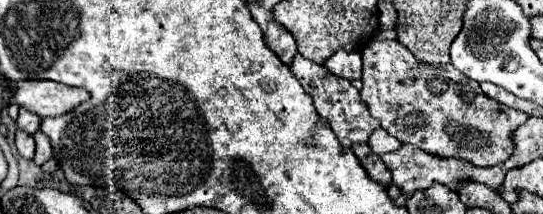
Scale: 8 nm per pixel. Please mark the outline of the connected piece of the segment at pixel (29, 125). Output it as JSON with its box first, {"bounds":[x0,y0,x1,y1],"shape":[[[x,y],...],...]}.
{"bounds":[16,109,40,135],"shape":[[[22,109],[18,119],[16,119],[16,129],[34,135],[38,131],[38,127],[40,127],[40,117],[36,117],[34,113],[28,113],[26,109]]]}

